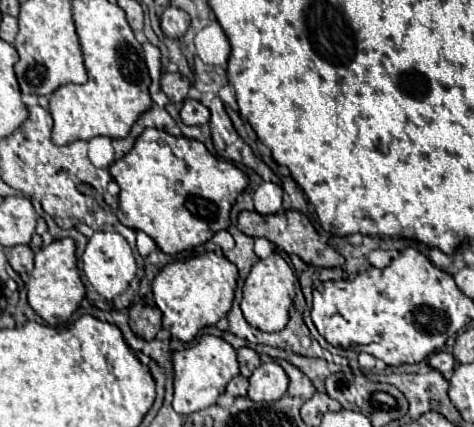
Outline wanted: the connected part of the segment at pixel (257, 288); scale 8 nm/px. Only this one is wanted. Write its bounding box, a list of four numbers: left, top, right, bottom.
[241,254,295,332]

